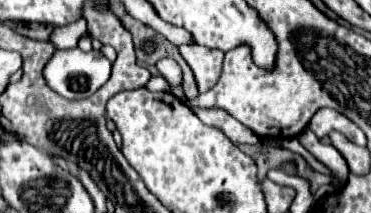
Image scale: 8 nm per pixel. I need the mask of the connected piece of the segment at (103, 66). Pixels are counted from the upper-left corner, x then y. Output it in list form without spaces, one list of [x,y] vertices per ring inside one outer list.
[[[79,48],[57,50],[43,72],[51,90],[55,90],[67,100],[81,100],[81,98],[89,98],[91,94],[95,94],[109,80],[111,62],[99,50],[91,50],[91,52],[83,52]]]

